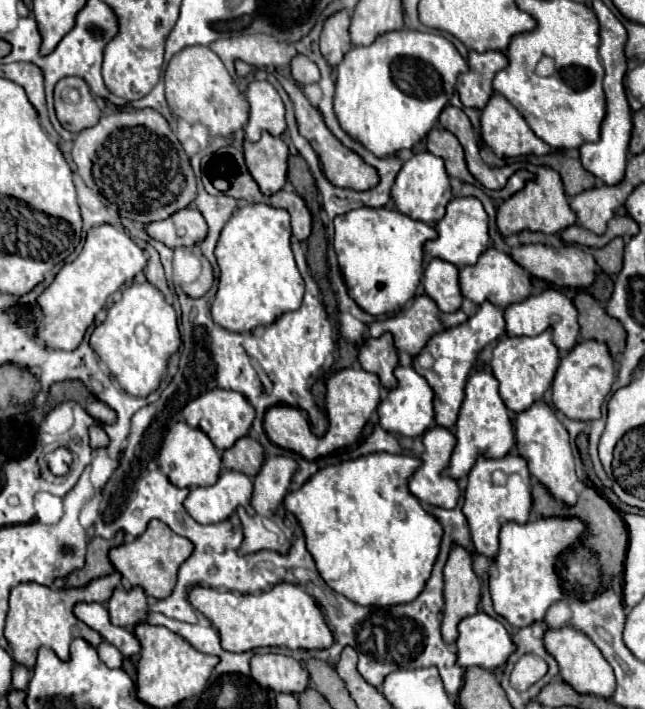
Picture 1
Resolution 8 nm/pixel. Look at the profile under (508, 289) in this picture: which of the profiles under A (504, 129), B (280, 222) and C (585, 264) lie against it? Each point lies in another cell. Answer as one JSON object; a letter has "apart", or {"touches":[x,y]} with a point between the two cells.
{"A":"apart","B":"apart","C":{"touches":[512,259]}}

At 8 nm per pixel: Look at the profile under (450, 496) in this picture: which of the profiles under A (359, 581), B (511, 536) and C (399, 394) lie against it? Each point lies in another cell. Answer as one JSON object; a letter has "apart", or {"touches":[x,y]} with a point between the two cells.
{"A":{"touches":[408,486]},"B":"apart","C":{"touches":[427,429]}}

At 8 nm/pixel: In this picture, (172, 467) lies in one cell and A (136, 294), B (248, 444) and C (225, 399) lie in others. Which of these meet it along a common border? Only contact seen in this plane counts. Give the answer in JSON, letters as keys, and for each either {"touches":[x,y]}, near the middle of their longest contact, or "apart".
{"A":"apart","B":{"touches":[221,460]},"C":{"touches":[213,443]}}

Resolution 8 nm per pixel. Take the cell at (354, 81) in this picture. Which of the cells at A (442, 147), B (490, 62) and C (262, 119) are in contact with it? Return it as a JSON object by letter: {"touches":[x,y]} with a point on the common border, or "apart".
{"A":{"touches":[429,131]},"B":{"touches":[461,73]},"C":"apart"}

